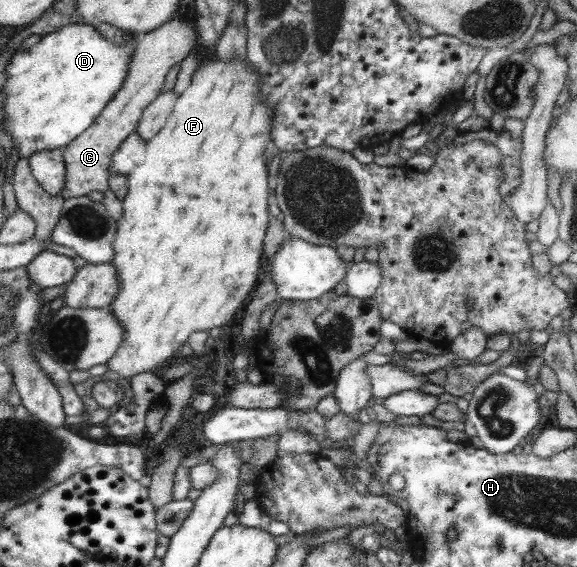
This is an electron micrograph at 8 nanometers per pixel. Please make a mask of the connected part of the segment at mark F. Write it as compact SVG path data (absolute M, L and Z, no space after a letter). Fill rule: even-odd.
M211 54L193 72L190 84L177 95L172 113L168 115L165 125L158 131L158 134L146 141L145 158L135 166L125 177L127 178L127 193L122 202L122 218L118 220L117 237L113 239L113 261L110 263L117 272L116 298L108 306L108 311L114 314L124 330L124 338L118 346L116 353L106 361L107 370L116 372L120 378L130 380L132 376L140 372L158 372L168 366L168 360L172 358L174 350L178 350L192 332L198 330L210 330L218 328L232 318L240 302L246 298L248 290L252 288L252 282L256 280L256 270L258 270L258 258L262 254L262 240L268 222L268 212L266 212L266 164L264 164L264 148L270 140L268 130L272 127L272 108L260 102L258 98L258 74L254 72L254 66L248 62L222 62L220 58Z

